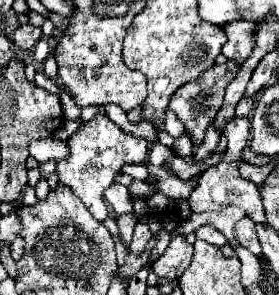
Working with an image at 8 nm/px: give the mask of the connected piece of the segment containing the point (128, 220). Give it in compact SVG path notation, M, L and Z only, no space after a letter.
M125 213L125 215L119 215L117 219L117 225L119 225L119 231L121 231L121 239L125 245L131 243L131 235L133 235L133 227L135 223L139 221L139 217L135 213Z

